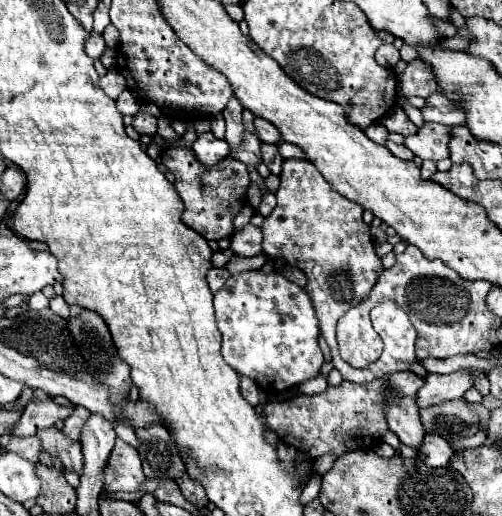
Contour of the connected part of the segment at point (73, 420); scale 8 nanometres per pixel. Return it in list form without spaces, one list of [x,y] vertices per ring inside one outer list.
[[[77,405],[71,415],[66,419],[62,431],[70,439],[79,441],[81,430],[90,416],[90,412],[84,407]]]

